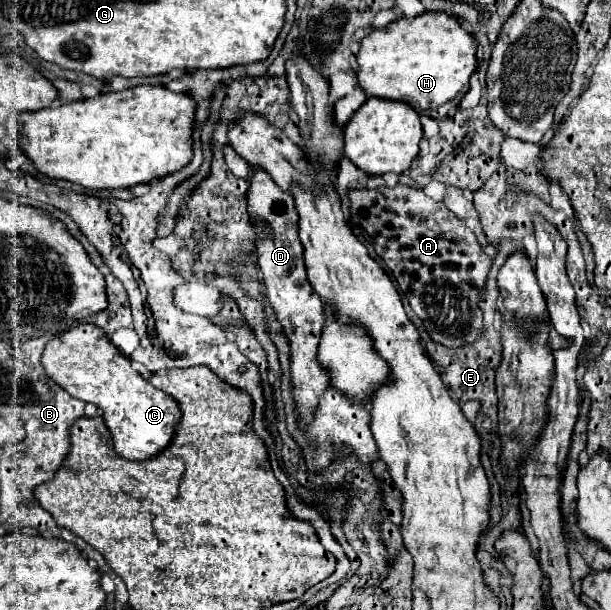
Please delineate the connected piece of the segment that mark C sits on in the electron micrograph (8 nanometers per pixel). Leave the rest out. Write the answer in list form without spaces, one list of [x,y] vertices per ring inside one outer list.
[[[83,323],[61,335],[55,335],[43,349],[41,365],[47,373],[47,377],[51,377],[57,385],[61,385],[71,397],[81,399],[85,403],[93,403],[103,411],[105,425],[109,427],[109,431],[113,435],[113,447],[119,457],[143,461],[143,459],[157,455],[171,441],[173,429],[181,419],[179,407],[173,403],[173,399],[167,393],[155,389],[135,369],[131,369],[131,361],[107,339],[103,329]]]

